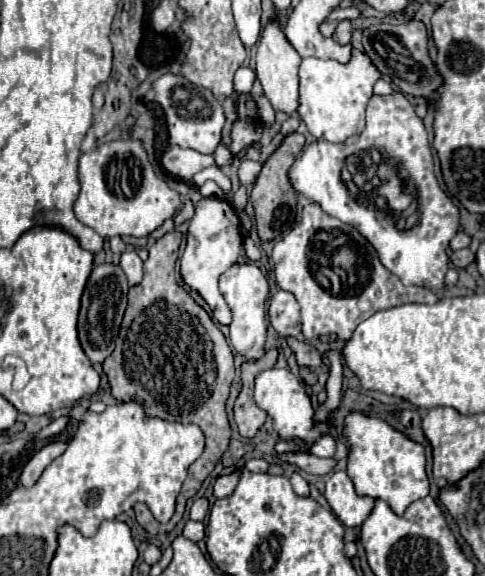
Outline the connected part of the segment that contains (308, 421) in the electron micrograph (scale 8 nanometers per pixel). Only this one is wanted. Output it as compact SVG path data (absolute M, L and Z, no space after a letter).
M272 367L272 369L258 373L256 387L254 387L254 401L258 403L258 407L262 407L274 419L274 429L280 437L312 443L326 431L326 425L318 425L318 427L312 425L314 409L312 409L310 397L306 395L304 385L288 369Z

